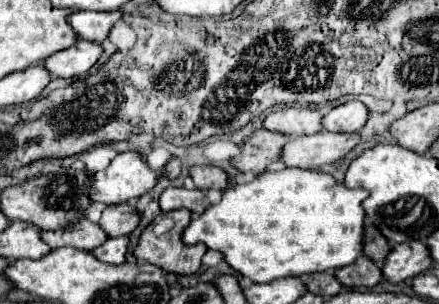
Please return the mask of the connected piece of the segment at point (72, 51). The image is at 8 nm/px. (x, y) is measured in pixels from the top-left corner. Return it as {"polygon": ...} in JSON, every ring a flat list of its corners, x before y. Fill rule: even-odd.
{"polygon":[[78,40,74,46,60,50,58,54,52,54,50,58,42,60,42,66,54,76,54,78,70,78,76,74,88,72,94,62,100,58,102,46,86,40]]}

